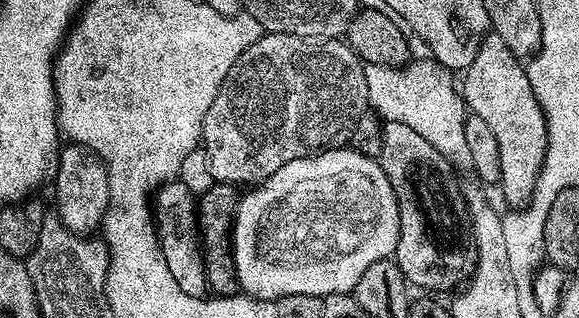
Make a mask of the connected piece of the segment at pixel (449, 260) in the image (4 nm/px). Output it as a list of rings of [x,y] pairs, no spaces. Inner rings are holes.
[[[384,121],[378,138],[379,145],[378,160],[382,171],[386,171],[386,179],[390,179],[390,187],[394,187],[400,212],[400,230],[394,254],[397,267],[402,271],[409,286],[416,288],[417,285],[420,289],[455,290],[461,283],[467,282],[474,268],[474,249],[473,246],[472,249],[468,246],[469,238],[456,237],[456,209],[463,210],[466,205],[462,189],[460,193],[460,185],[456,182],[457,170],[452,162],[434,147],[430,147],[430,143],[426,143],[426,139],[418,135],[418,131],[406,127],[406,123]]]

